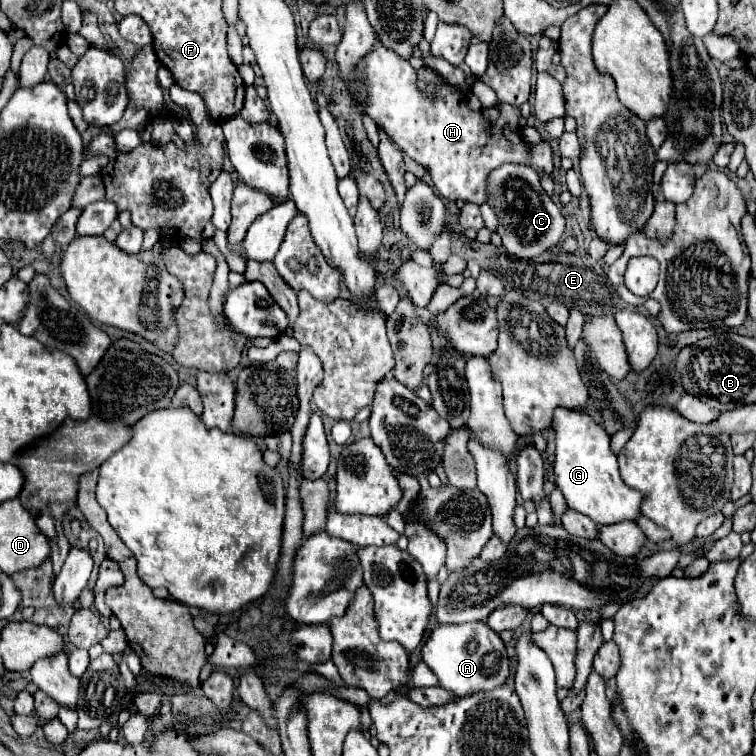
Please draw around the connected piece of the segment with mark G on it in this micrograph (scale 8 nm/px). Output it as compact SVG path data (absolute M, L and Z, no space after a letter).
M556 410L552 430L556 438L556 486L568 506L580 514L586 514L600 526L636 520L640 516L642 494L622 482L616 456L610 450L608 432L596 424L590 414L576 410Z

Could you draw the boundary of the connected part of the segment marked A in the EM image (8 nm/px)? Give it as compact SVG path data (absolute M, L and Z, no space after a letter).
M486 622L436 626L422 646L422 658L438 676L440 686L452 690L460 698L502 686L510 676L506 644L502 642L498 632L488 628Z

